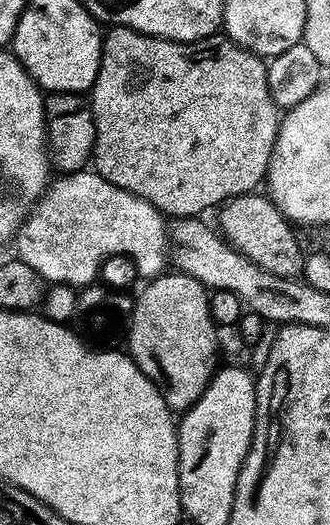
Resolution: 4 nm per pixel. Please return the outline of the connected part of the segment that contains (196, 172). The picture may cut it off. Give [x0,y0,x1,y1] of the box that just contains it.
[88,26,280,219]

